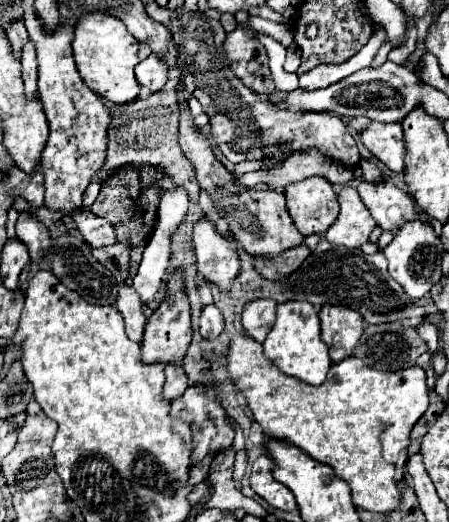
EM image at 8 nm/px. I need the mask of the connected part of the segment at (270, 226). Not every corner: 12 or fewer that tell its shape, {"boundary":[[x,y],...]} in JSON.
{"boundary":[[180,89],[180,147],[252,257],[304,237],[284,193],[244,189],[212,155]]}

